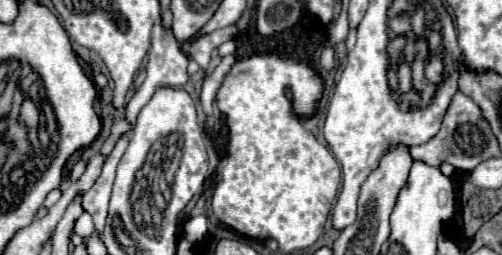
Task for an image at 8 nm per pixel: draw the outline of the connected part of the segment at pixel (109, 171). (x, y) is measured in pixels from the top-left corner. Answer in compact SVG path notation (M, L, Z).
M129 134L119 138L115 150L111 152L109 160L103 166L103 172L101 172L97 184L83 196L83 210L93 216L97 232L103 232L105 218L107 218L107 206L109 206L109 194L111 194L111 186L115 180L115 168L123 156L127 144L129 144Z

